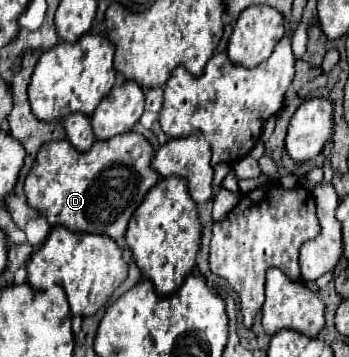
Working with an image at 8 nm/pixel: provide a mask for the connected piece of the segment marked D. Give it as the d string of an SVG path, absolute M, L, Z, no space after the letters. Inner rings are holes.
M136 131L116 135L108 141L94 141L88 151L72 149L70 141L50 141L36 153L34 165L24 179L28 205L38 209L50 225L64 225L80 233L100 233L114 241L124 239L126 225L160 175L150 167L154 149Z

